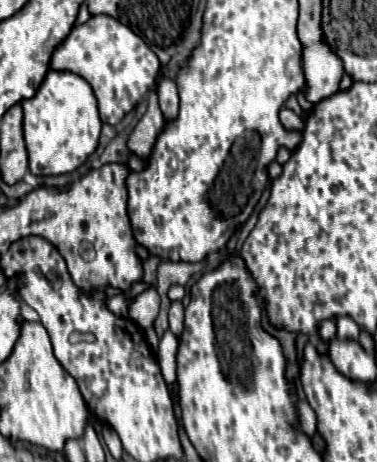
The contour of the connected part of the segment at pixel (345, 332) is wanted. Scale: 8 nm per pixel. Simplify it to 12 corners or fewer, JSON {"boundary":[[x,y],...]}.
{"boundary":[[336,317],[338,339],[358,339],[350,317]]}

